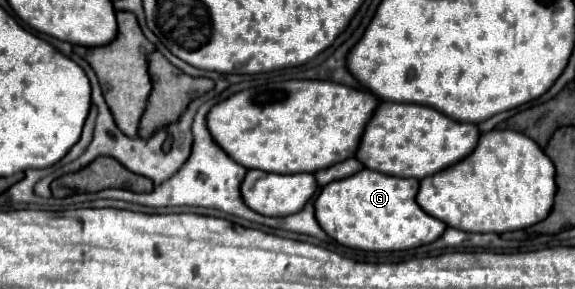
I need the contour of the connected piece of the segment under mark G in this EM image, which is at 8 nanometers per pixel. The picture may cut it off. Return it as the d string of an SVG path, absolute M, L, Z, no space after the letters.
M362 169L346 179L328 183L314 201L320 227L340 245L362 251L402 251L436 241L446 223L426 215L416 203L418 179L392 177Z

